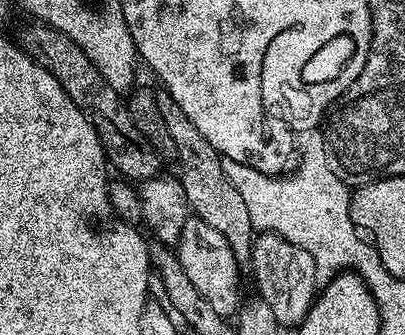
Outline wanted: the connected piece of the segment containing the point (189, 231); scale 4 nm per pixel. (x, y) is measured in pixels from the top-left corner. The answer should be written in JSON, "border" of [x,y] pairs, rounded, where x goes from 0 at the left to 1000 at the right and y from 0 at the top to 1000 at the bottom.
{"border":[[[464,651],[447,687],[447,710],[437,731],[442,779],[457,794],[459,824],[477,839],[477,854],[526,925],[553,949],[570,949],[588,934],[595,904],[590,884],[590,788],[593,767],[580,761],[575,734],[546,699],[546,687],[531,687],[516,663],[489,651]]]}

